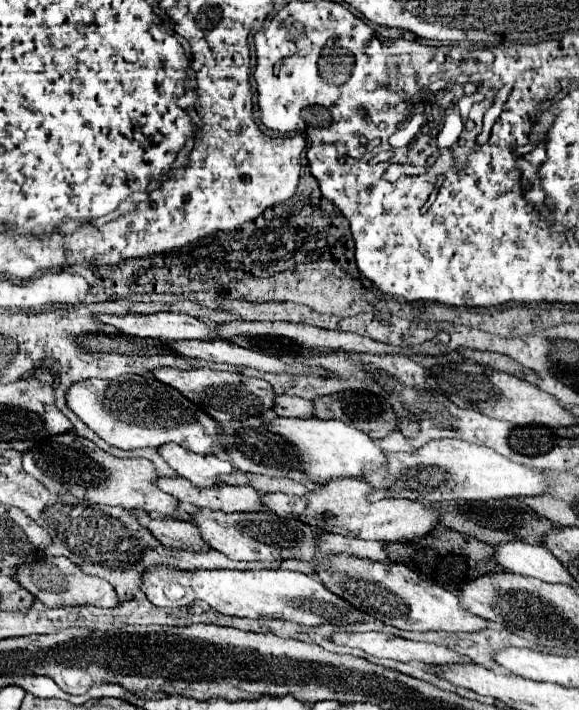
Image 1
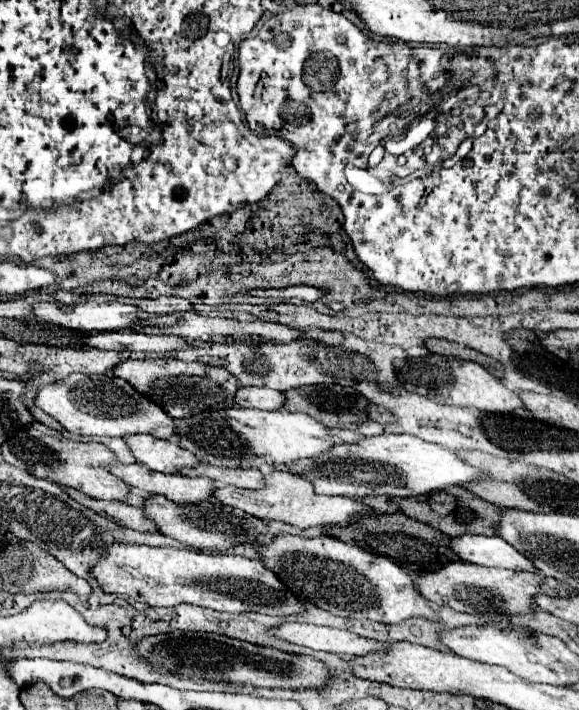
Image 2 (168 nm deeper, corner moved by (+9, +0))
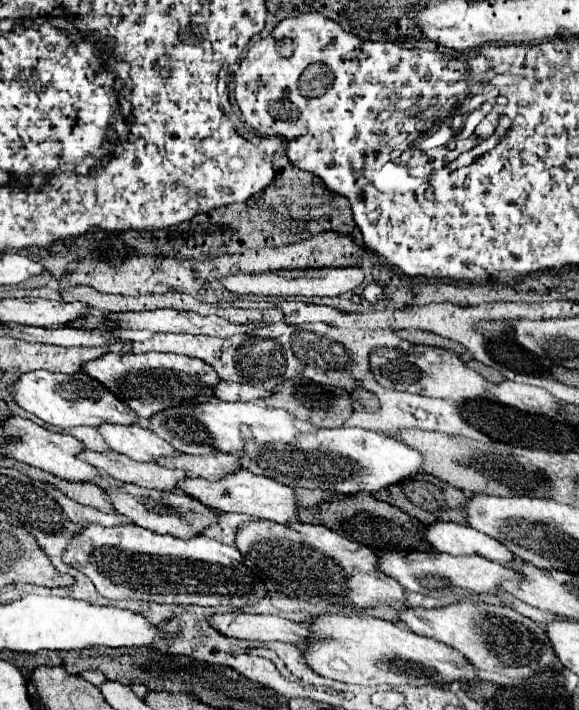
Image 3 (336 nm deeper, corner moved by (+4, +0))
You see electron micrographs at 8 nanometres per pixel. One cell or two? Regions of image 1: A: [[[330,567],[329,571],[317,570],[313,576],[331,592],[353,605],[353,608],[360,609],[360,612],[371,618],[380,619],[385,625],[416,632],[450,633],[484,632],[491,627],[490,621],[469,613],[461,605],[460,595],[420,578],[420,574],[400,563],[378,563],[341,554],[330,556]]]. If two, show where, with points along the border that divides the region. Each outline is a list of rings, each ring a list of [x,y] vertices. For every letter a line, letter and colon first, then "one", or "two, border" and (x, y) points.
A: one

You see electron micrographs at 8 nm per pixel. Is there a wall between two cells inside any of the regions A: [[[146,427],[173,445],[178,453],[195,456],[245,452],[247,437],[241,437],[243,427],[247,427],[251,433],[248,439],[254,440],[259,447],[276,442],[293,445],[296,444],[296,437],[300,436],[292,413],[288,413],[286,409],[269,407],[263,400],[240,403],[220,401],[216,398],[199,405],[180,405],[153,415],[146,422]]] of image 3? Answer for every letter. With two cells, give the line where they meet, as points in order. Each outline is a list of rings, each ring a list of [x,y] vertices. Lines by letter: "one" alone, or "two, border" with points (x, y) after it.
A: one

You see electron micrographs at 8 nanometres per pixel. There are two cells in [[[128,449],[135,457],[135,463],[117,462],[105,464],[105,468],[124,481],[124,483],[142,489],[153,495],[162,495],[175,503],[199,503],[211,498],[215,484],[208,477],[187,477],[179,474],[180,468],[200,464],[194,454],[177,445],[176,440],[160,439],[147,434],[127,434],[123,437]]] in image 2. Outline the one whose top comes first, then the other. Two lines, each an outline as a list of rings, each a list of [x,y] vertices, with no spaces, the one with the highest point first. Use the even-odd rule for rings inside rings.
[[[127,434],[123,437],[135,462],[146,465],[152,471],[177,473],[180,468],[200,464],[194,454],[177,445],[176,440],[160,439],[147,434]]]
[[[141,463],[105,464],[105,468],[124,481],[153,495],[162,495],[175,503],[199,503],[211,498],[215,484],[208,477],[187,477],[177,473],[152,471]]]

